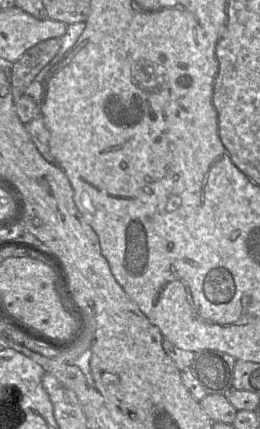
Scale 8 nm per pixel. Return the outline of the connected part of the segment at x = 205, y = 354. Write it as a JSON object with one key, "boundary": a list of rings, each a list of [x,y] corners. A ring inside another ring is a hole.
{"boundary":[[[212,350],[194,353],[190,368],[207,394],[221,394],[227,397],[232,388],[234,364],[231,355]]]}

